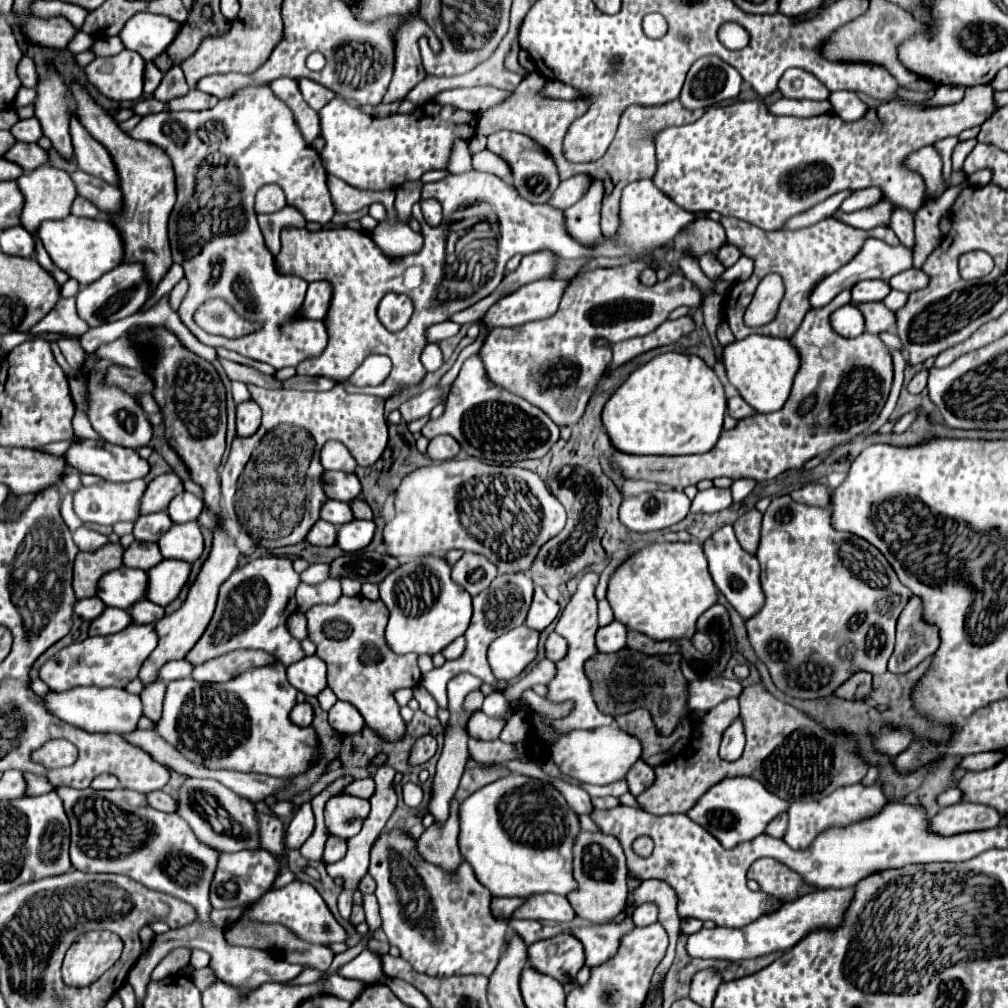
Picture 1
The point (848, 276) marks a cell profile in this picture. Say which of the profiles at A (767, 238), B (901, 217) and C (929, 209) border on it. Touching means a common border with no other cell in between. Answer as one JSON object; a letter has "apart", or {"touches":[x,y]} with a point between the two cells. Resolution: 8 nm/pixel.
{"A":{"touches":[849,260]},"B":{"touches":[906,246]},"C":{"touches":[912,256]}}

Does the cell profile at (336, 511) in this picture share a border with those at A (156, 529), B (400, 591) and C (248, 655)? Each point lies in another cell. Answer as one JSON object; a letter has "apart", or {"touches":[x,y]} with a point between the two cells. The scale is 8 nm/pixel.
{"A":"apart","B":"apart","C":"apart"}

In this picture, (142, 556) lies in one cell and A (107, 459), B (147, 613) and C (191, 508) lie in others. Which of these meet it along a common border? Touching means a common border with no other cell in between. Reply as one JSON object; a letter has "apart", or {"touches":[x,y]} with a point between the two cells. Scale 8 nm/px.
{"A":"apart","B":"apart","C":"apart"}

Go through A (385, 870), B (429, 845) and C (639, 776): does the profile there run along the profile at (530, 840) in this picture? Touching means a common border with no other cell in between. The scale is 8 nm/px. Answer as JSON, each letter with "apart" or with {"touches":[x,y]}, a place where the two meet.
{"A":{"touches":[477,877]},"B":{"touches":[458,831]},"C":"apart"}

